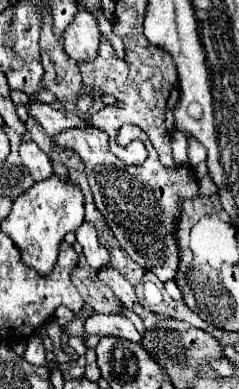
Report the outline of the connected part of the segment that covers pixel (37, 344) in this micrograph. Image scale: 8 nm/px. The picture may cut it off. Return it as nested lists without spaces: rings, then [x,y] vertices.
[[[33,336],[25,348],[25,354],[23,358],[29,362],[29,364],[35,364],[35,366],[47,366],[45,362],[45,348],[43,348],[43,342],[39,336]]]

